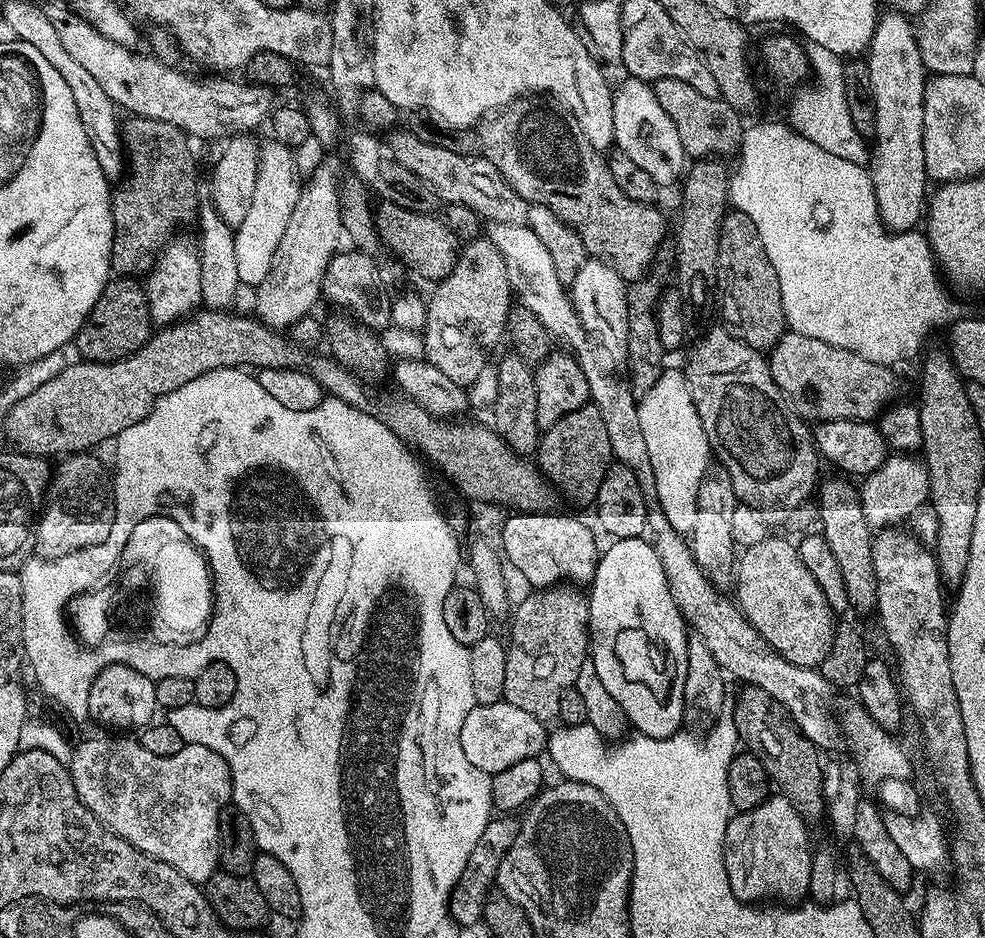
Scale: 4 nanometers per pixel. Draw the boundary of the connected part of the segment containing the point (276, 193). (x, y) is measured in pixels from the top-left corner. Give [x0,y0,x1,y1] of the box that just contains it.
[234,143,302,278]

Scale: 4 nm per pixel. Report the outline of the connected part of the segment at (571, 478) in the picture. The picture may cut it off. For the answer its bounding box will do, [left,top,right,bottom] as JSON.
[534,403,614,505]

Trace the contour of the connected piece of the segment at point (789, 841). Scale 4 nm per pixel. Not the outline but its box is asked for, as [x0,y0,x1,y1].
[724,795,813,902]

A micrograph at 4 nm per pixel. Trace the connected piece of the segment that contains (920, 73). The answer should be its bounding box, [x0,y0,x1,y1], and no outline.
[866,10,930,232]

